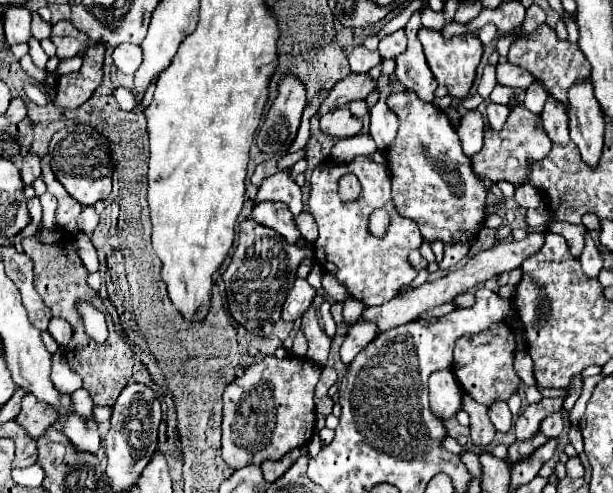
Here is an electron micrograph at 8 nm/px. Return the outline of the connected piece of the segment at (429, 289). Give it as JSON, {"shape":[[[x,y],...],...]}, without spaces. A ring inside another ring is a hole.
{"shape":[[[527,233],[527,237],[523,241],[509,241],[509,243],[497,243],[495,247],[487,249],[487,251],[481,251],[477,253],[475,257],[471,257],[467,261],[465,267],[461,269],[453,269],[449,271],[445,277],[433,281],[433,283],[423,283],[421,287],[417,289],[411,289],[411,291],[405,291],[405,293],[399,293],[397,297],[393,297],[391,301],[379,305],[379,307],[367,307],[363,309],[361,313],[361,319],[363,321],[375,321],[379,333],[387,331],[387,329],[393,329],[393,327],[399,327],[399,325],[407,325],[411,321],[417,321],[423,313],[447,303],[447,301],[453,301],[457,295],[473,289],[473,287],[479,287],[483,285],[487,279],[491,279],[493,275],[501,275],[505,271],[511,271],[511,269],[517,269],[529,255],[533,255],[535,251],[539,251],[539,247],[543,245],[543,233]]]}

